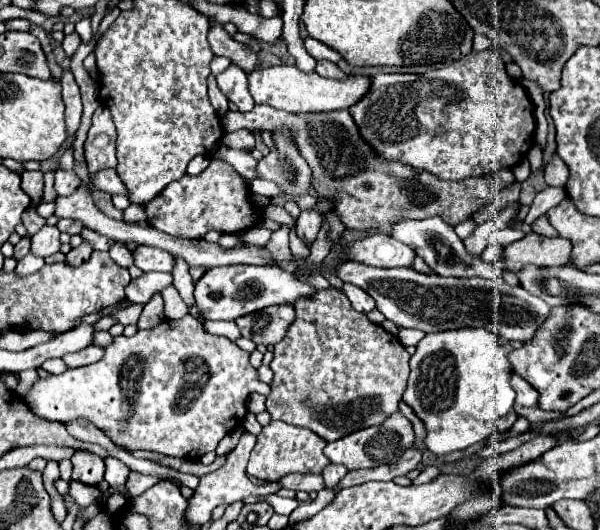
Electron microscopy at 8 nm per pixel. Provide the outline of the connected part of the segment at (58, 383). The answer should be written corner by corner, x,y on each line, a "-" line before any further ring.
186,314
180,320
162,320
150,330
138,330
130,338
124,334
116,336
104,348
102,360
40,380
22,400
46,420
70,422
78,416
86,418
126,450
154,450
166,456
198,460
202,454
216,450
218,442
244,422
248,412
246,400
252,392
263,392
267,397
271,388
258,380
256,370
248,362
248,352
224,336
206,332
194,316

